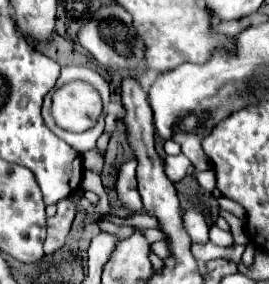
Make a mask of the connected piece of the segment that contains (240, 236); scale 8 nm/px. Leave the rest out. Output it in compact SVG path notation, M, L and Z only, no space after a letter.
M220 210L220 216L224 216L224 218L230 222L230 226L232 226L232 236L234 236L234 244L232 244L232 246L238 246L238 244L248 242L246 224L244 224L242 220L238 220L236 216L232 216L232 214L228 214L228 212L222 212L222 210Z

